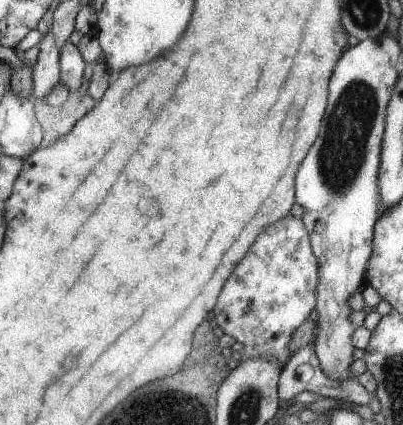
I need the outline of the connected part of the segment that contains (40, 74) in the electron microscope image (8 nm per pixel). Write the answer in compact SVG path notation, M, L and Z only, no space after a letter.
M46 32L38 42L38 54L32 64L32 94L34 98L43 100L59 82L59 48L54 42L54 36Z

